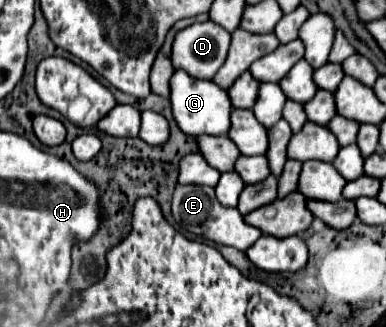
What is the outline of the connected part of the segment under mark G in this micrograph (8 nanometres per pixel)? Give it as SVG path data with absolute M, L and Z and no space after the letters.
M175 71L171 77L171 107L173 117L179 123L181 131L199 137L199 135L225 135L231 127L231 99L225 89L215 85L213 81L199 81L187 75L187 71Z

